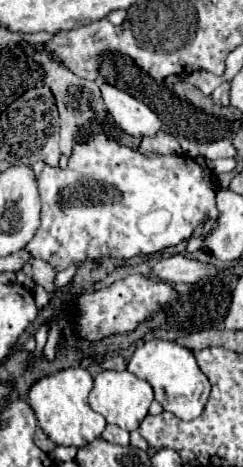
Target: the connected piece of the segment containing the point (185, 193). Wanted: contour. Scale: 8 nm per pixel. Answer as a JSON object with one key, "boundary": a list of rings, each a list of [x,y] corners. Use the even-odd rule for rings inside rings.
{"boundary":[[[92,133],[86,143],[74,143],[72,155],[70,155],[68,165],[64,169],[46,165],[44,171],[40,173],[40,177],[38,177],[38,185],[40,185],[40,201],[42,201],[42,223],[40,223],[38,231],[34,233],[34,237],[28,241],[28,245],[24,249],[34,259],[42,259],[48,265],[52,265],[56,271],[62,271],[62,269],[70,267],[72,263],[76,267],[80,267],[84,261],[94,261],[96,263],[102,257],[130,259],[130,257],[136,257],[136,255],[150,255],[150,253],[162,251],[166,247],[178,245],[180,241],[188,239],[198,223],[204,223],[208,217],[216,219],[216,215],[218,215],[218,211],[216,211],[216,189],[214,189],[214,183],[212,183],[212,175],[206,173],[192,157],[186,157],[186,155],[144,155],[144,153],[140,153],[140,149],[130,149],[130,147],[118,143],[118,141],[108,139],[104,133]],[[78,193],[84,193],[86,199],[80,199]],[[90,197],[100,197],[100,201],[94,203],[94,201],[90,201]]]}

